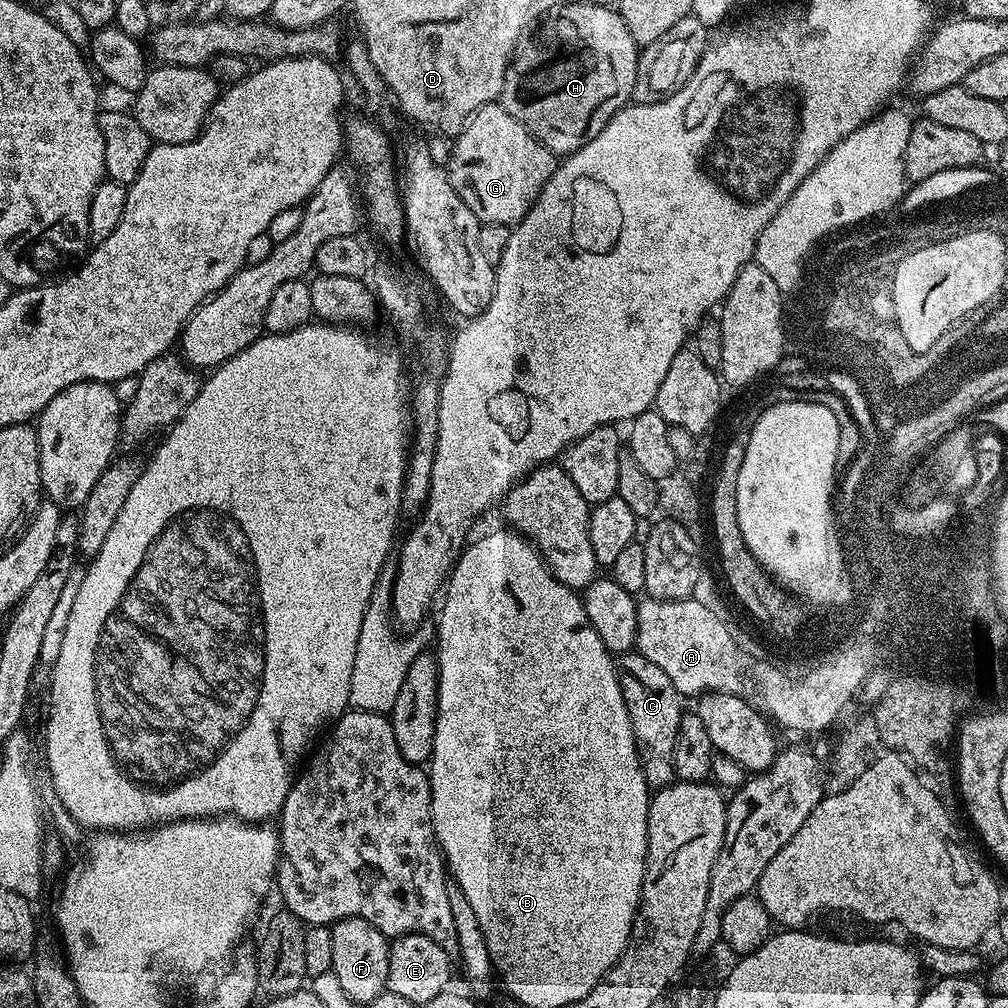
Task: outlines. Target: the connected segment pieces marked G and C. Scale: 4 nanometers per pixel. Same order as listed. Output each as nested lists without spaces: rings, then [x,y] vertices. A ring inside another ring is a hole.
[[[500,102],[482,106],[453,144],[452,161],[446,164],[448,177],[458,198],[470,206],[481,224],[519,224],[558,167],[557,153],[538,142]]]
[[[638,651],[621,652],[618,656],[618,671],[622,698],[630,714],[630,726],[634,730],[636,749],[640,755],[640,765],[649,789],[659,790],[676,780],[674,770],[674,742],[678,738],[680,719],[686,708],[682,706],[682,697],[674,690],[674,682],[666,678],[665,672],[658,670],[650,658]]]

